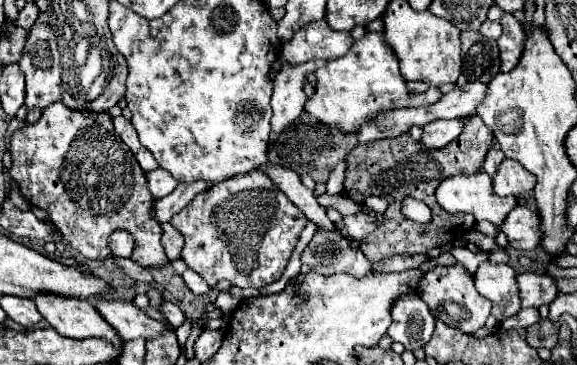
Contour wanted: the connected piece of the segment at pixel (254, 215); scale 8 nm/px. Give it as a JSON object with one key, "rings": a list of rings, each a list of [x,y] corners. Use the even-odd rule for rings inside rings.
{"rings":[[[260,170],[212,186],[170,220],[186,240],[182,260],[188,268],[198,272],[210,288],[214,288],[218,280],[230,280],[238,288],[264,288],[276,282],[282,276],[306,222],[302,212],[294,208]]]}

